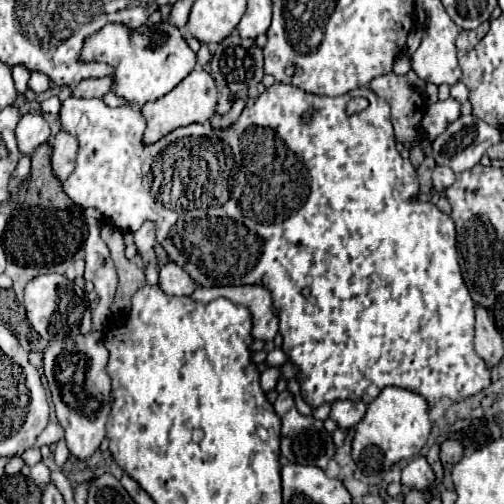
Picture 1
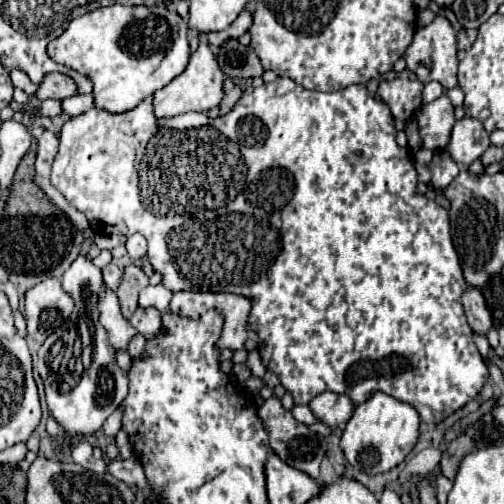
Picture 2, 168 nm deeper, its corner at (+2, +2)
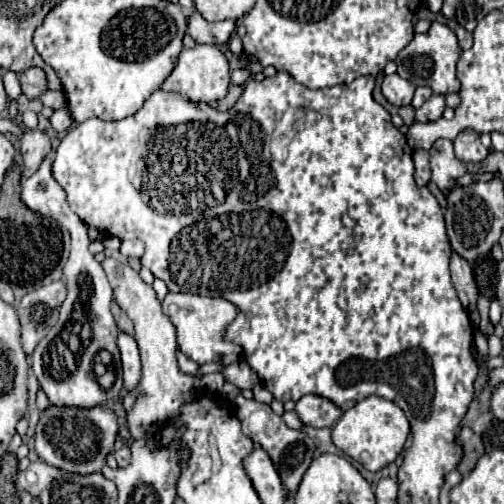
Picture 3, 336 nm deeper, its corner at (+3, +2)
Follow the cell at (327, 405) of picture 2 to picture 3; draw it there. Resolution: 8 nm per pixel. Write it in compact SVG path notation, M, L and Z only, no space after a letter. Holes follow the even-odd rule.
M304 395L296 401L294 411L298 413L300 421L310 427L332 427L342 415L332 401L318 395Z

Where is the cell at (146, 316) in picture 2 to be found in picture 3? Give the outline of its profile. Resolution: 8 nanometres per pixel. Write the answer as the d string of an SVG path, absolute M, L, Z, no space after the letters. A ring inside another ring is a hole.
M106 257L102 267L108 275L108 281L114 291L114 301L120 309L132 319L136 329L136 343L142 357L142 379L140 379L140 395L134 407L128 411L128 431L132 439L144 439L156 433L168 419L176 417L180 405L184 401L192 401L192 397L200 395L200 381L196 377L188 377L178 369L176 363L176 329L170 319L162 313L160 301L150 285L146 285L140 275L126 263Z

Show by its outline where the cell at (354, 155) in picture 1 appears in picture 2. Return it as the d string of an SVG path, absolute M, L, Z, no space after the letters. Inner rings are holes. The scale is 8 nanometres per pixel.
M277 77L273 83L263 83L251 93L245 93L231 113L217 119L211 119L205 113L183 113L171 119L155 119L151 113L151 97L147 97L135 109L125 113L109 113L91 107L81 115L69 117L59 133L61 145L53 163L51 185L87 215L89 225L97 235L121 233L129 237L135 231L143 233L149 243L149 261L155 271L163 273L163 285L173 293L229 291L249 297L253 301L249 329L257 331L259 339L265 343L265 349L261 349L263 363L269 371L279 375L283 387L293 395L297 405L309 405L313 397L325 391L345 393L359 405L373 393L383 391L413 405L421 421L441 421L481 391L489 379L489 371L473 341L473 331L469 339L469 325L461 305L461 293L465 293L467 283L463 279L459 257L455 257L449 213L435 201L417 195L417 171L409 151L395 143L397 131L393 115L383 101L367 95L365 85L349 85L341 91L321 93L307 91L289 77ZM227 193L239 195L233 201L227 201Z

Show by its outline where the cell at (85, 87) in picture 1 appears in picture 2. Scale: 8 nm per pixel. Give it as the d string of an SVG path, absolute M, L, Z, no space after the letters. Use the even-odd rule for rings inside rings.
M51 73L43 79L43 83L37 89L37 99L67 99L67 97L75 97L77 95L77 83L69 77L69 75L61 75L61 73Z

